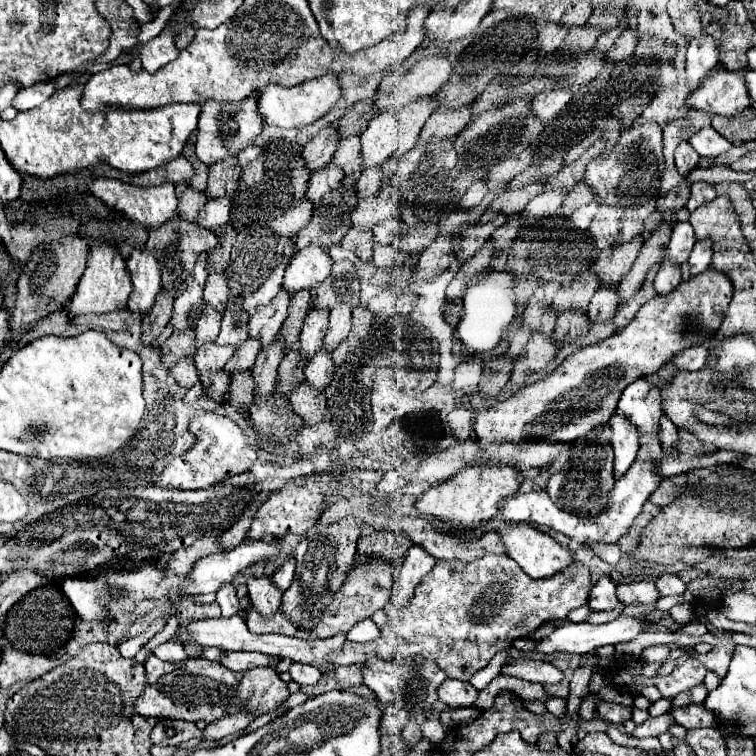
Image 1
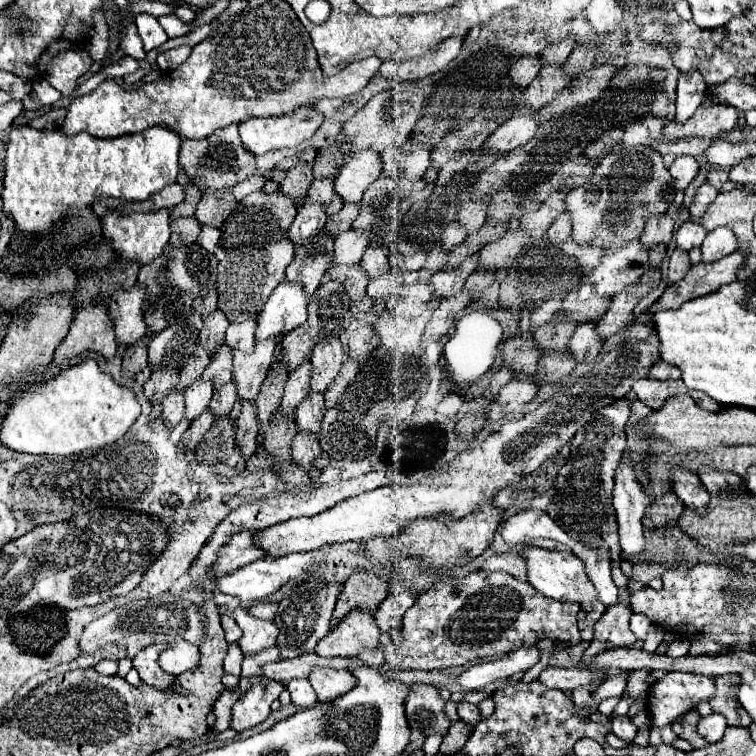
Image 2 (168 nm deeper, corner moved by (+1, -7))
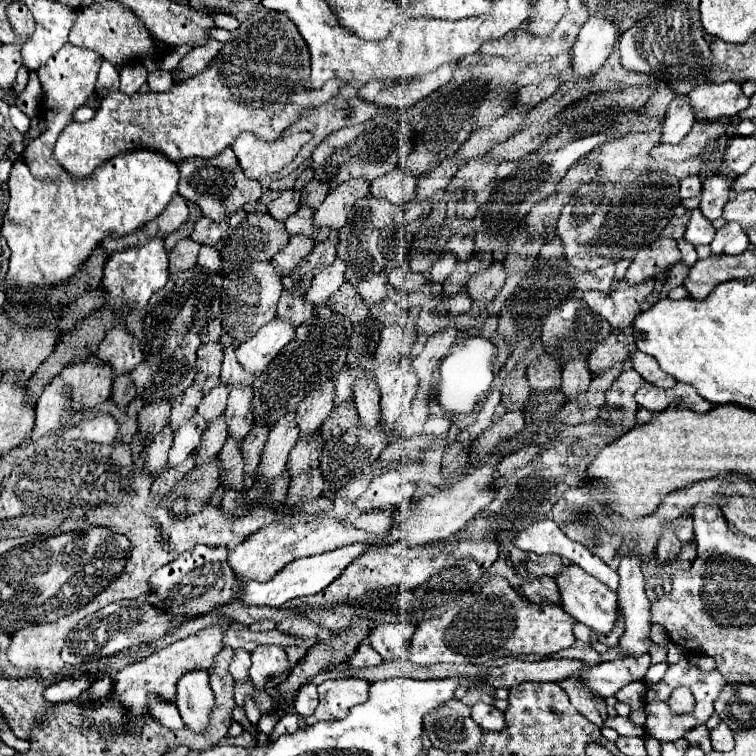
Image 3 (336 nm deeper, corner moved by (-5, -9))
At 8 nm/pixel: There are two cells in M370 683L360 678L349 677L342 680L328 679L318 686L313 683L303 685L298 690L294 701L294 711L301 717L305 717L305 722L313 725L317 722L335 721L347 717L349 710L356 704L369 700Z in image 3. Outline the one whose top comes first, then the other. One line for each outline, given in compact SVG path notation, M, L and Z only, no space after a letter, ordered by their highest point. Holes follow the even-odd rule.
M349 677L342 680L328 679L317 686L318 707L306 723L335 721L347 717L356 704L369 700L370 683L360 678Z
M313 683L303 685L294 701L294 711L305 719L310 718L318 707L318 690Z

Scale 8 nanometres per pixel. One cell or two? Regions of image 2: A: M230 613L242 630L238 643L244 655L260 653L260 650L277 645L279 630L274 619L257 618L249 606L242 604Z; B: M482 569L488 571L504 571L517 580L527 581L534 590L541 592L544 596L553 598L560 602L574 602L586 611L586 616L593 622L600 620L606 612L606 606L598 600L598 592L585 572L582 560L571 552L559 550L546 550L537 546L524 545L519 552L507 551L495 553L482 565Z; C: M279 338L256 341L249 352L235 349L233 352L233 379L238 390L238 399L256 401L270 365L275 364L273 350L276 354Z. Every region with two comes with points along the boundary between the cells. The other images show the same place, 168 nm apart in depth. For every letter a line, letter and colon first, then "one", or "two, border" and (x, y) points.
A: one
B: two, border (519, 552), (525, 565), (526, 580)
C: one

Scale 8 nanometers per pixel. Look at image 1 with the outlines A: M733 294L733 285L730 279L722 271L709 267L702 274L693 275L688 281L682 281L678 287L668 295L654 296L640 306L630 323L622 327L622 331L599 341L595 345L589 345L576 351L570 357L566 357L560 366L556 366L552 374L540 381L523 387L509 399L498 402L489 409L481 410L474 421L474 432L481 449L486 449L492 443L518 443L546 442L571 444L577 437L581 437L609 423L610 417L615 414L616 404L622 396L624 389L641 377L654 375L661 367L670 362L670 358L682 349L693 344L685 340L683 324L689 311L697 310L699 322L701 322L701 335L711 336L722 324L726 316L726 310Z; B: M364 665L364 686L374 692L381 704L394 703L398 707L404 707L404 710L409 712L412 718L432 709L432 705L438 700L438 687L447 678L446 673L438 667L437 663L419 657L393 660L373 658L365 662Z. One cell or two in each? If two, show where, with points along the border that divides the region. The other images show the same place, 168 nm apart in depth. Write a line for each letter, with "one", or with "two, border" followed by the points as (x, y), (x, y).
A: one
B: one

